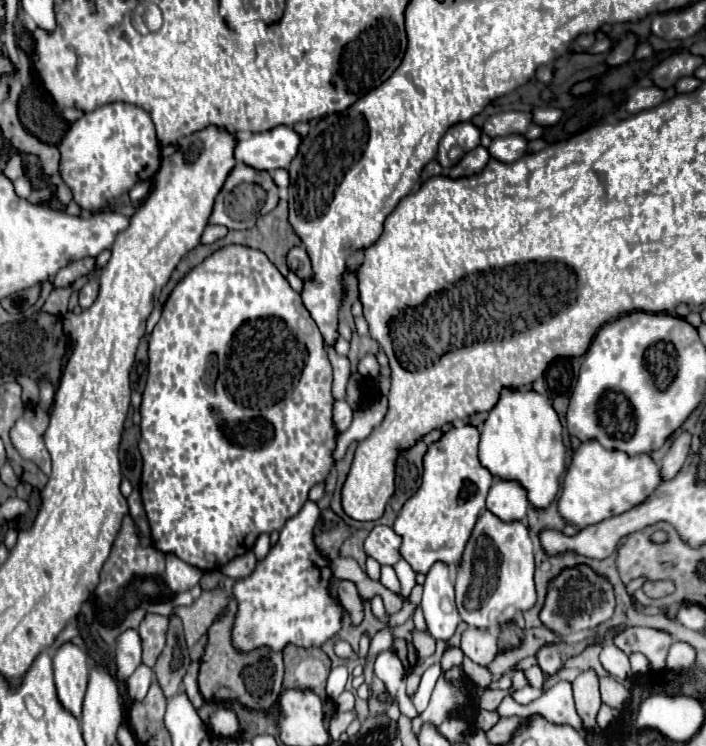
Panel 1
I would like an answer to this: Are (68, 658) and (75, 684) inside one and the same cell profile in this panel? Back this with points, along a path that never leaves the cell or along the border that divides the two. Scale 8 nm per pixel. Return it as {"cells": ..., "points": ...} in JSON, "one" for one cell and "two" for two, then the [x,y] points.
{"cells":"one","points":[[65,673]]}

